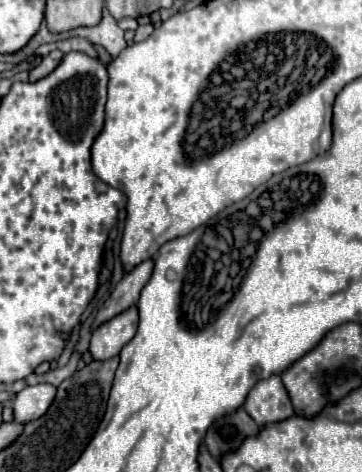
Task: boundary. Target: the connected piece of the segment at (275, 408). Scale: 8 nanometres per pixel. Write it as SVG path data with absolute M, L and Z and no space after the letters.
M272 375L258 381L254 389L248 393L244 409L258 425L276 423L288 419L294 413L292 401L280 375Z

